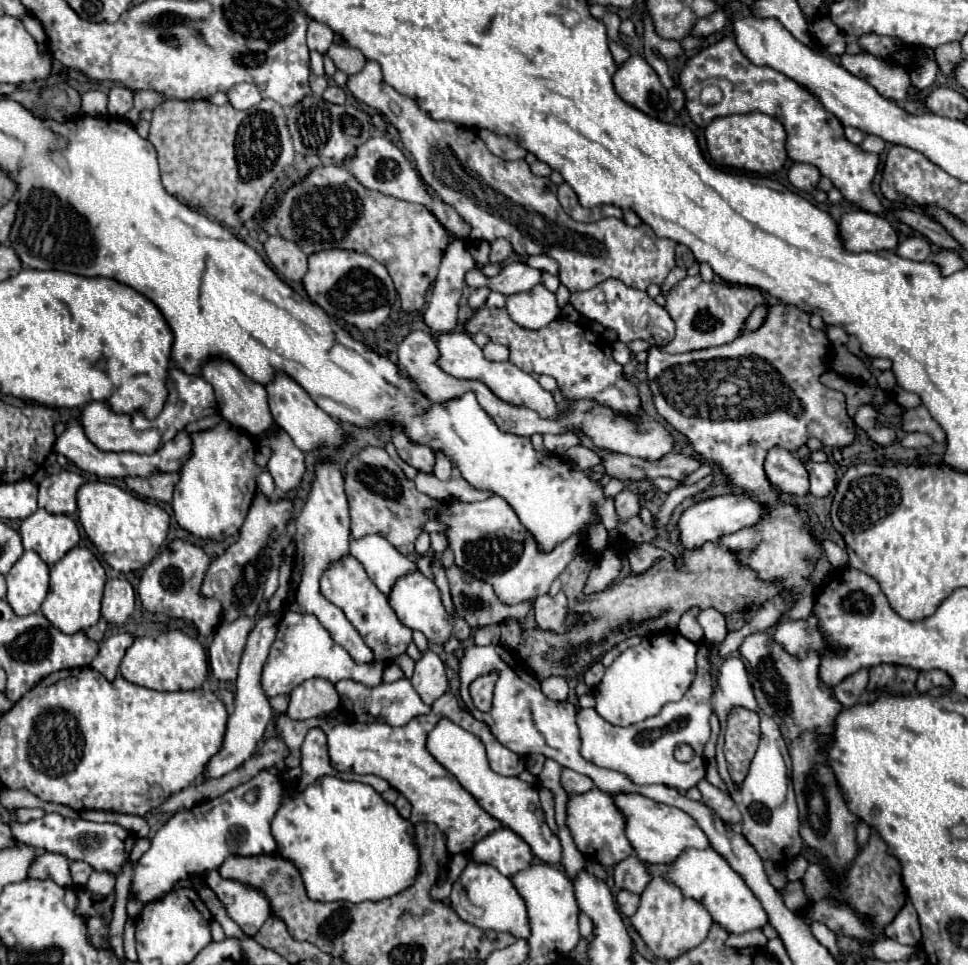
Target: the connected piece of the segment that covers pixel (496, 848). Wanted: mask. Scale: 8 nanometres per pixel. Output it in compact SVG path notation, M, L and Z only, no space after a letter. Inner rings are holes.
M501 828L481 842L475 844L471 850L471 858L475 862L485 862L495 866L503 876L513 876L531 866L533 852L529 844L509 828Z

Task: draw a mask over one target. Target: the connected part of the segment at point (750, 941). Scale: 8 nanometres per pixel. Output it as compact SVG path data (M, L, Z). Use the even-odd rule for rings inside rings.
M753 930L753 932L747 932L747 934L743 934L743 948L745 946L765 946L767 944L767 938L763 936L763 932L761 930Z

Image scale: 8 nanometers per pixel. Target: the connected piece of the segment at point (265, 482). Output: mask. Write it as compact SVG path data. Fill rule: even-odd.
M267 470L257 478L257 490L265 498L273 498L275 496L275 484L273 484L273 478L271 478L271 474Z

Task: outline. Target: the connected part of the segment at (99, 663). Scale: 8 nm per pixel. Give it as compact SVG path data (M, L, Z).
M123 632L123 634L115 634L109 636L103 644L99 654L95 656L95 660L91 662L91 668L99 670L107 680L113 680L117 670L119 670L119 662L125 656L125 650L133 644L133 636Z

